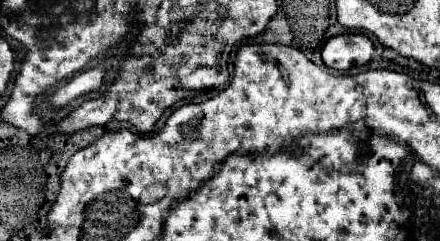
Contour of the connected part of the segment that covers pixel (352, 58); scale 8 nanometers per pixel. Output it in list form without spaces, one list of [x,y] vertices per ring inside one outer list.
[[[341,34],[331,40],[321,50],[325,66],[333,70],[349,70],[353,66],[363,66],[373,56],[373,42],[363,34]]]

